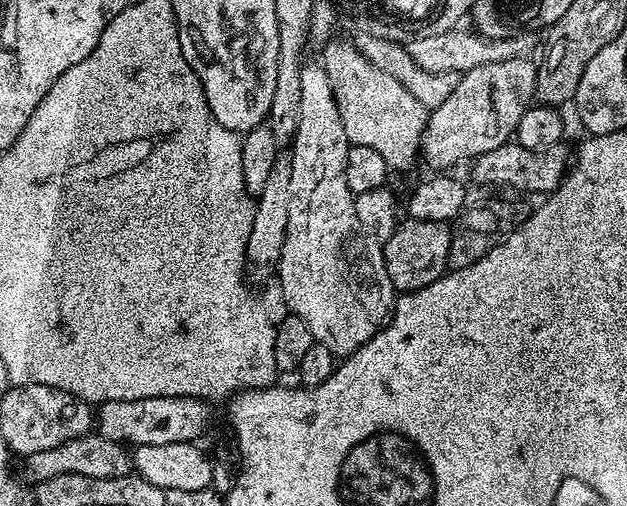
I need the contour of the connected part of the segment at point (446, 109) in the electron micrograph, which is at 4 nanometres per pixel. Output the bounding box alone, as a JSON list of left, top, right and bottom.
[421,56,537,172]

